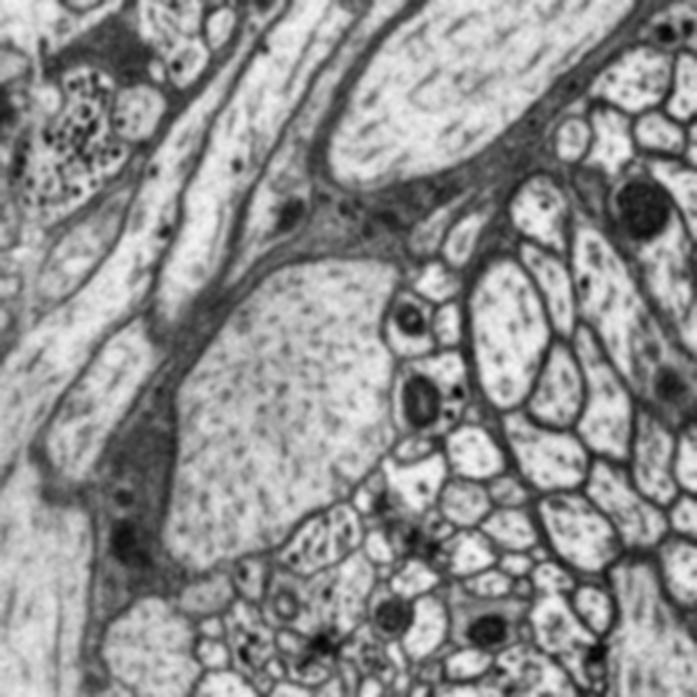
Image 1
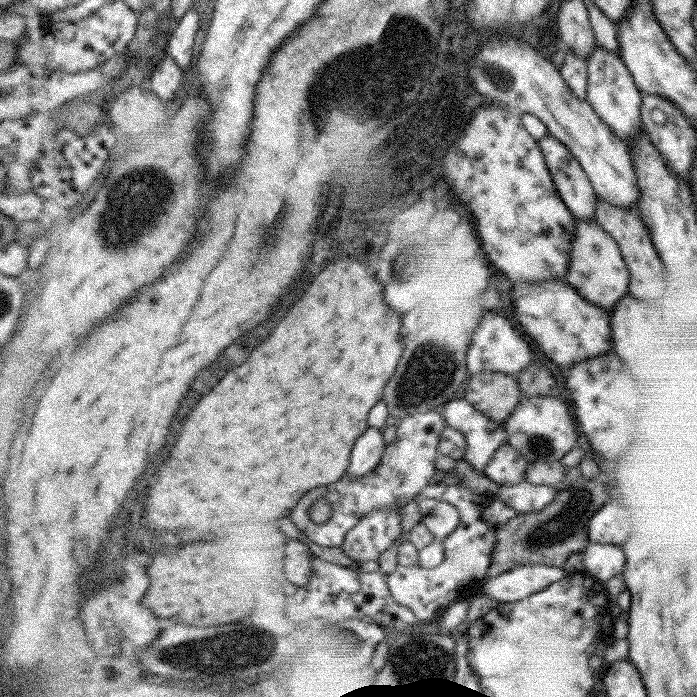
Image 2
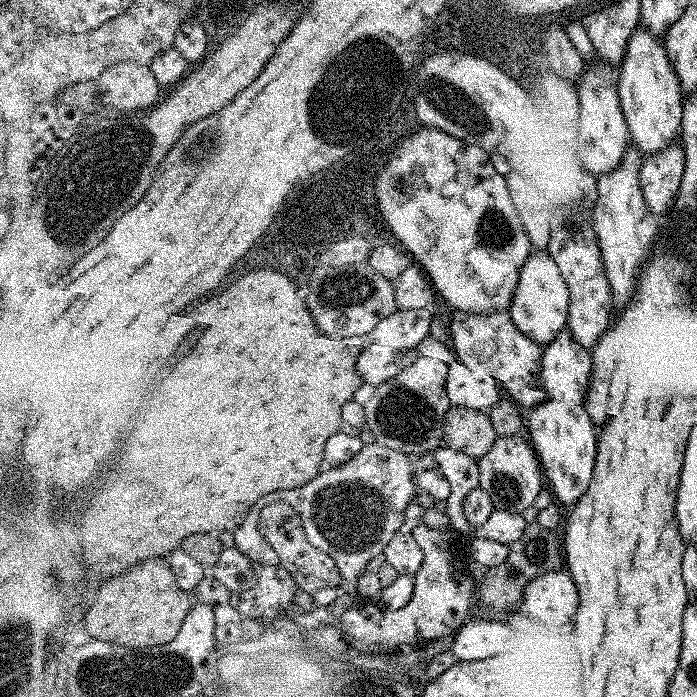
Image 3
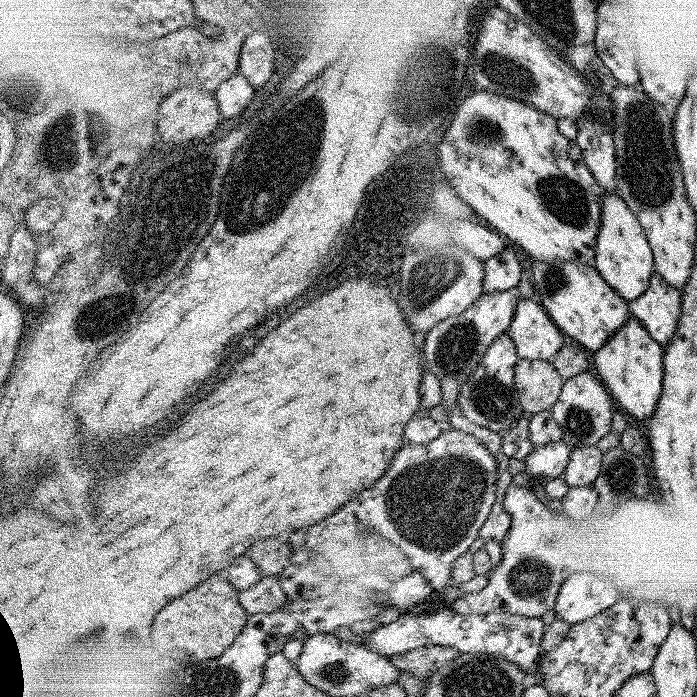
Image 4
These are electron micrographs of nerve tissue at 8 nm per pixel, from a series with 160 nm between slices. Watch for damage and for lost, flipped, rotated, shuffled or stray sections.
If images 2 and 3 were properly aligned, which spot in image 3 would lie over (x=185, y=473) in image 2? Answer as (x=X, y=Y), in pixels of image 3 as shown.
(x=139, y=474)

